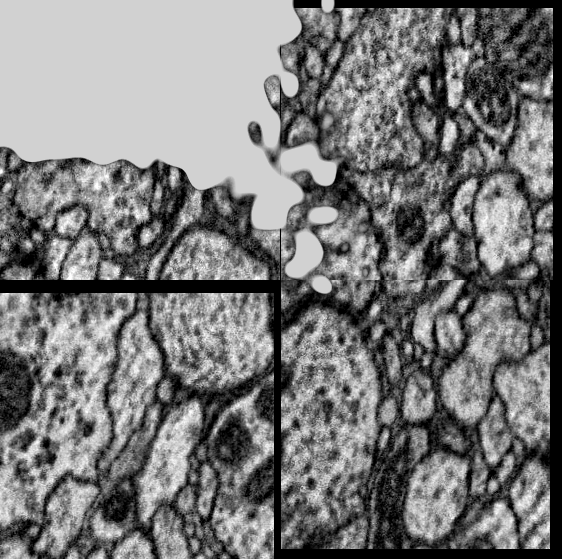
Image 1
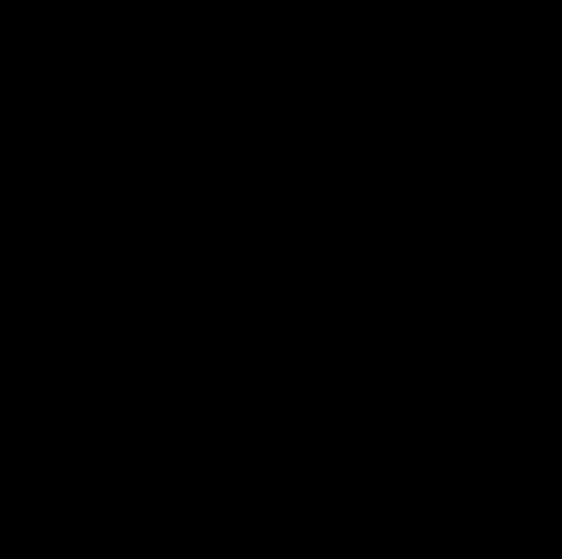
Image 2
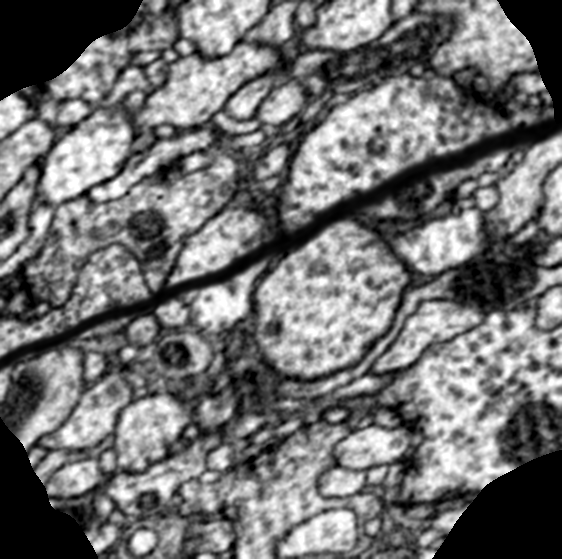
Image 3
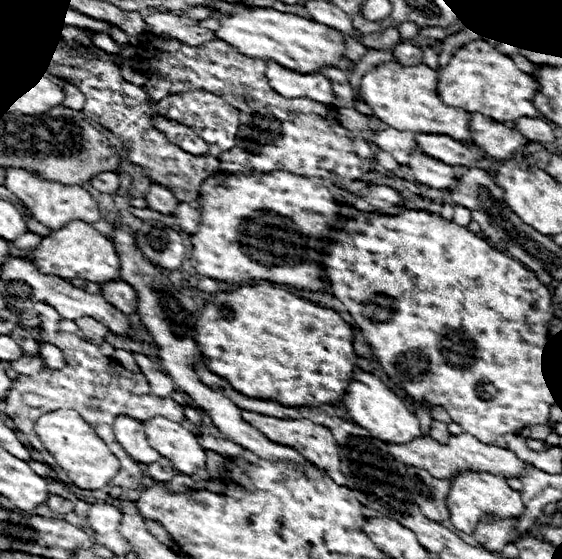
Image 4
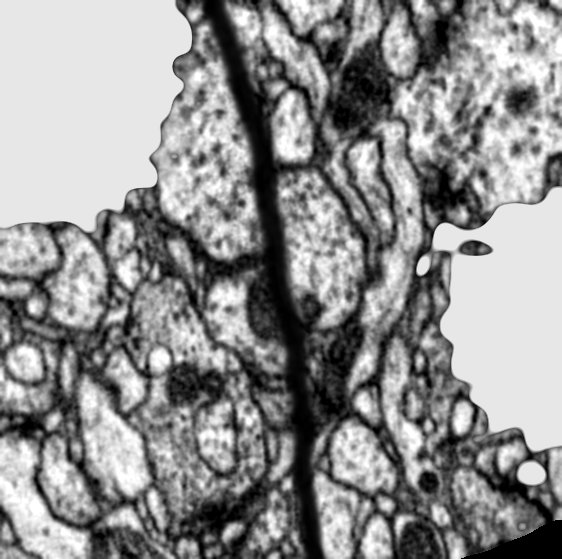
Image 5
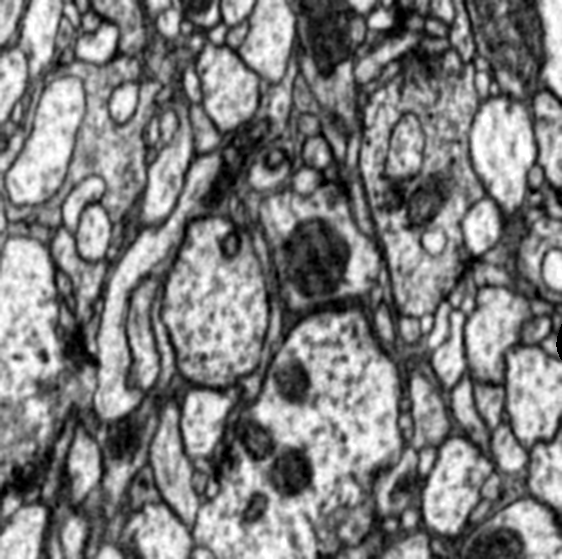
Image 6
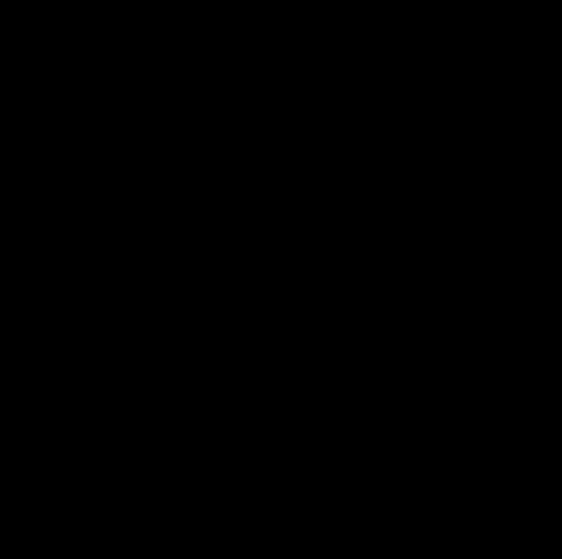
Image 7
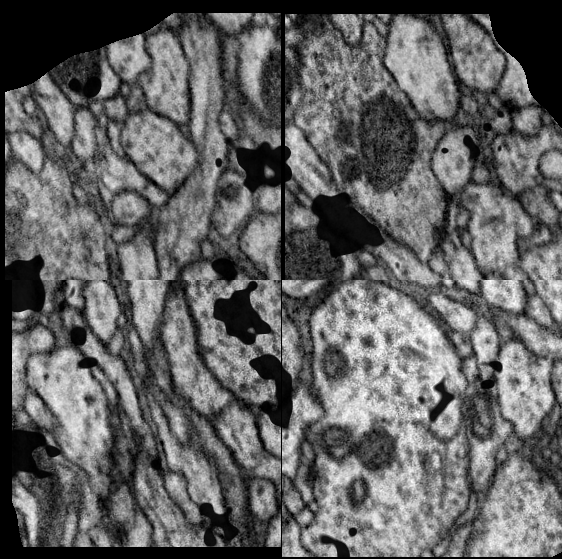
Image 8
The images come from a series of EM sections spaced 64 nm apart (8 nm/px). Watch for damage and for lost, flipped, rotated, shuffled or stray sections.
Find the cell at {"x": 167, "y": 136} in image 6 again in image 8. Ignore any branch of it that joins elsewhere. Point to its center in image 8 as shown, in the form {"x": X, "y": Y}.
{"x": 129, "y": 210}

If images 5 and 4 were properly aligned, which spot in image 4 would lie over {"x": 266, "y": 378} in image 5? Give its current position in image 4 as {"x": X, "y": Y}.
{"x": 222, "y": 186}

